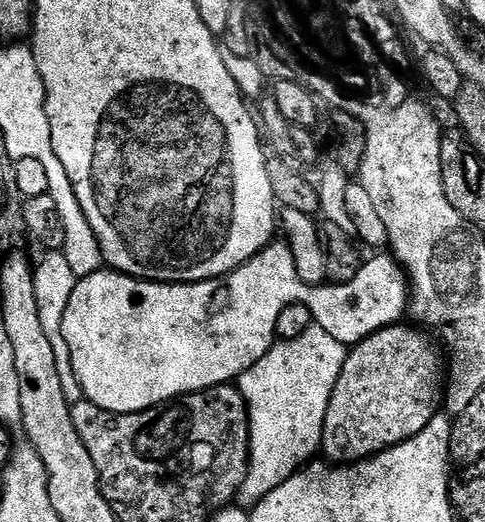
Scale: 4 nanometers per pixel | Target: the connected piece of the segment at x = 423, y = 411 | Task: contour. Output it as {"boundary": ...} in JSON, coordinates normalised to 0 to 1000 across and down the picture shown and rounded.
{"boundary":[[[814,623],[794,626],[790,634],[777,634],[771,642],[761,642],[744,657],[728,659],[720,667],[720,680],[709,692],[707,711],[701,715],[699,730],[685,745],[682,766],[676,768],[674,797],[668,799],[666,833],[662,851],[662,870],[672,870],[670,877],[689,891],[736,891],[748,879],[763,879],[769,872],[781,872],[786,864],[796,864],[802,856],[825,852],[833,845],[841,845],[849,837],[858,837],[858,830],[866,830],[891,807],[891,799],[905,793],[907,782],[915,772],[915,688],[903,682],[899,667],[887,659],[889,644],[885,640],[868,642],[852,625]]]}

